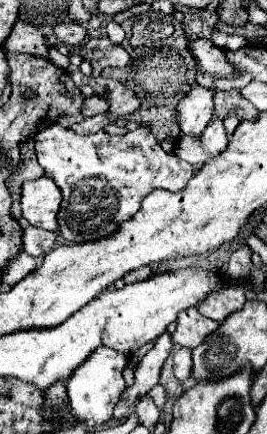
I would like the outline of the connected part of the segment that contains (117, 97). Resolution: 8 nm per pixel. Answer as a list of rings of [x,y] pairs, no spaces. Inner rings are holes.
[[[73,64],[67,67],[66,72],[70,74],[78,88],[90,85],[94,88],[96,94],[106,96],[110,100],[110,114],[112,116],[124,118],[126,114],[132,114],[132,112],[140,110],[138,96],[130,88],[126,88],[122,82],[112,80],[112,78],[104,78],[104,76],[84,76],[80,68]]]

